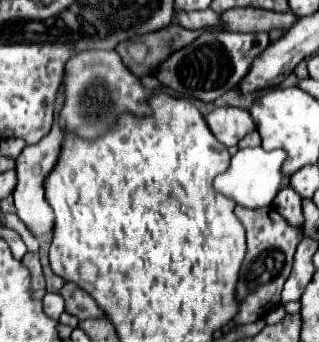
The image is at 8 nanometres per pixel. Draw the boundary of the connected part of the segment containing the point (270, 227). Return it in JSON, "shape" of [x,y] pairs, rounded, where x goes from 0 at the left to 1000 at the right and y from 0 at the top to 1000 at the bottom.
{"shape":[[[737,605],[737,629],[774,670],[774,746],[755,775],[749,822],[743,822],[743,851],[737,874],[749,892],[749,909],[737,921],[737,950],[768,950],[818,933],[824,921],[843,915],[843,904],[868,898],[881,845],[912,798],[918,781],[918,746],[950,699],[950,675],[937,664],[906,658],[881,623],[862,605],[818,605],[818,611],[768,611],[768,605]]]}

